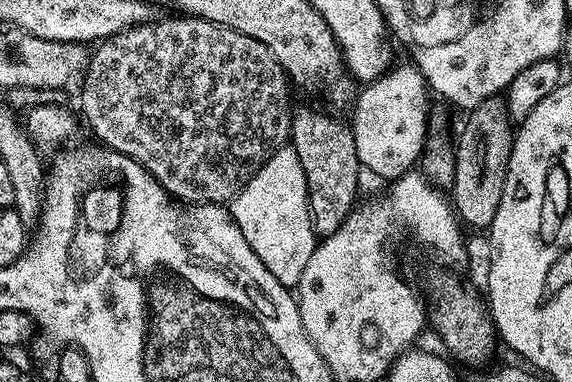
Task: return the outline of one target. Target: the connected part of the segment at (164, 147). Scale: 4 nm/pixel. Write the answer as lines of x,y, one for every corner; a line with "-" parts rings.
180,17
177,23
160,23
161,21
153,21
151,23
143,23
137,27
127,27
122,33
117,35
111,35
109,39
103,40
95,48
97,51
93,50
90,55
90,60
88,63
88,69
84,72
82,76
82,84
84,83
84,88
80,91
80,111
79,114
82,116
84,114
84,119
88,122
88,127
97,135
99,142
103,144
105,148
109,151
117,151
120,155
125,155
133,159
138,165
142,165
147,169
157,181
168,190
168,194
174,199
179,199
182,203
187,203
189,205
195,205
198,203
218,203
221,205
231,204
234,196
240,192
240,190
248,184
250,177
254,177
254,173
258,173
258,169
261,167
265,161
267,161
276,150
280,147
285,146
289,142
290,132
292,130
292,112
294,110
293,104
288,104
288,91
290,92
290,80
287,75
284,74
282,65
279,61
270,53
270,49
266,49
266,45
262,45
262,41
254,41
254,37
246,37
246,33
238,33
234,29
229,27
223,27
217,23
211,23
205,19
193,19
191,17

